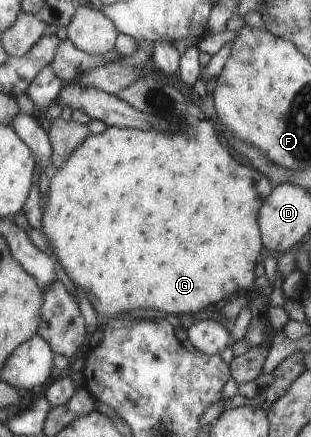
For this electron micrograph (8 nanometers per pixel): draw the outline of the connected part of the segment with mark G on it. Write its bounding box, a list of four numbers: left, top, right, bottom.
[41,119,272,320]

